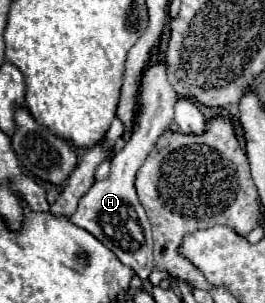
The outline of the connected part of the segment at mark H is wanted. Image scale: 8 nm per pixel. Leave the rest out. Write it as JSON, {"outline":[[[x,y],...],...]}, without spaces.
{"outline":[[[161,57],[159,61],[149,63],[141,73],[135,123],[133,129],[127,133],[125,147],[111,159],[109,177],[93,183],[93,187],[79,199],[77,211],[71,217],[73,223],[87,229],[105,247],[109,247],[123,265],[135,271],[135,275],[141,281],[149,281],[149,273],[153,265],[153,239],[151,239],[151,225],[147,221],[145,209],[135,193],[135,175],[137,169],[145,163],[147,155],[153,151],[157,137],[171,127],[177,99],[179,95],[175,93],[175,89],[167,79],[167,61]]]}

